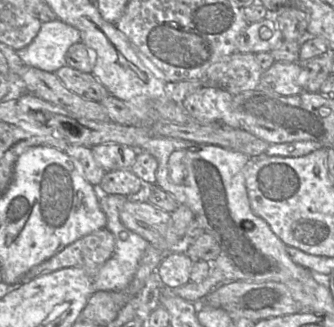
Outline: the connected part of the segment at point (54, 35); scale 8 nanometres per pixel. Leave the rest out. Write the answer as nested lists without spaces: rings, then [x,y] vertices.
[[[56,19],[42,22],[33,41],[16,52],[25,66],[56,73],[66,65],[69,47],[77,42],[81,42],[79,30]]]

